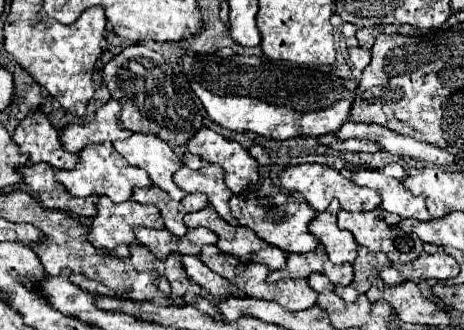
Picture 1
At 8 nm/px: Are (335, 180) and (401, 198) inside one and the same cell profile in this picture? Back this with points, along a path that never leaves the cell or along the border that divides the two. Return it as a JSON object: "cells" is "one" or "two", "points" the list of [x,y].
{"cells":"two","points":[[348,173],[348,178],[352,180],[353,183],[372,189],[373,191],[376,191],[379,194],[379,197],[381,197],[380,208]]}

